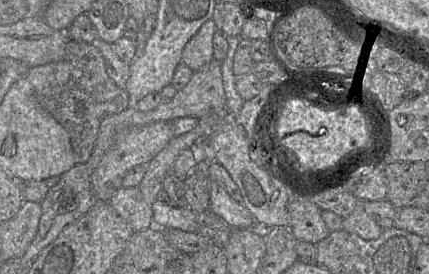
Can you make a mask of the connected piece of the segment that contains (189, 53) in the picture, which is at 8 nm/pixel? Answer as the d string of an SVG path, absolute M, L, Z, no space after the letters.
M213 19L206 21L188 41L182 51L182 62L193 71L198 71L213 59L213 36L216 24Z

